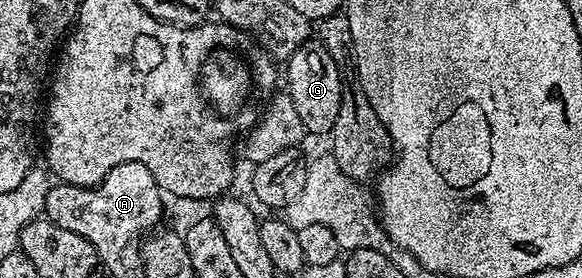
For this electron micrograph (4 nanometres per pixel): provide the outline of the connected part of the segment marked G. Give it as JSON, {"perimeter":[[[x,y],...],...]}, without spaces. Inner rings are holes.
{"perimeter":[[[307,41],[285,60],[286,84],[284,90],[296,107],[303,128],[314,135],[329,136],[332,125],[336,125],[336,113],[340,113],[340,101],[344,90],[342,74],[338,72],[336,61],[332,61],[332,53],[324,49],[317,41]]]}

